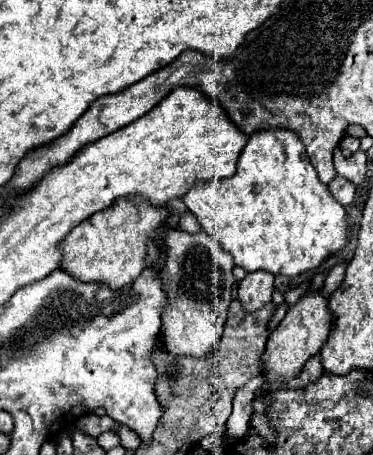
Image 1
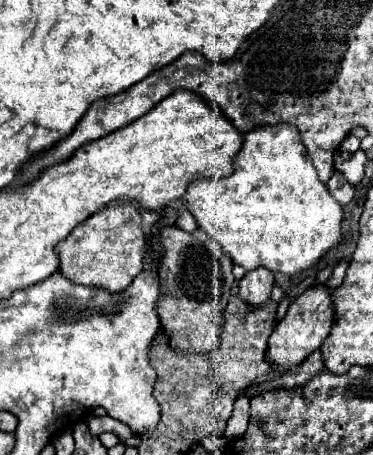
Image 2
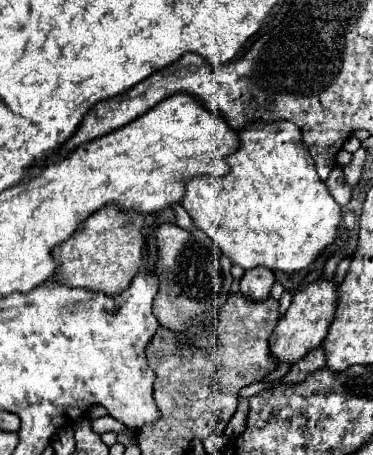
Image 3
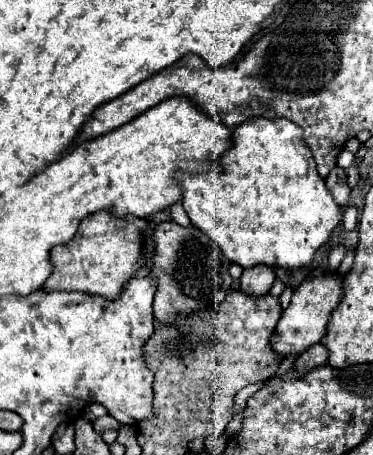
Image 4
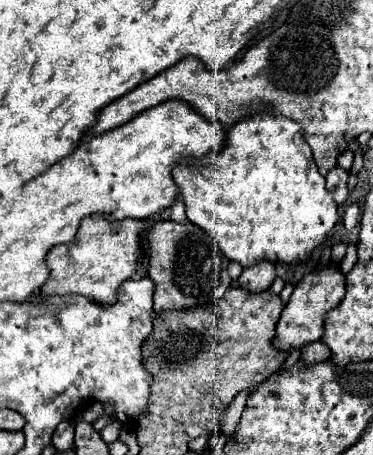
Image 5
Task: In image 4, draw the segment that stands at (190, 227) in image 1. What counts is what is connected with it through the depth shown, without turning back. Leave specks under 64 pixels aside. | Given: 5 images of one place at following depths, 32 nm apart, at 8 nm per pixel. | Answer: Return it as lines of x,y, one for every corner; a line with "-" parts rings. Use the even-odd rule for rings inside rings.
176,202
176,204
172,206
172,218
174,218
174,222
180,224
180,226
192,226
190,218
186,216
186,212
184,212
184,208
182,208
182,202

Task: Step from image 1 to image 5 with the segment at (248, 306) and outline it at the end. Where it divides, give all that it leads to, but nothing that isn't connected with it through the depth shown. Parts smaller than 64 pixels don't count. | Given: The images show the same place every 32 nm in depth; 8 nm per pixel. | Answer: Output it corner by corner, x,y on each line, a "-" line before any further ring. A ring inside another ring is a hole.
258,262
254,266
248,266
240,274
238,282
240,282
240,288
258,294
258,292
268,290
272,286
274,278
276,278
276,268
270,262

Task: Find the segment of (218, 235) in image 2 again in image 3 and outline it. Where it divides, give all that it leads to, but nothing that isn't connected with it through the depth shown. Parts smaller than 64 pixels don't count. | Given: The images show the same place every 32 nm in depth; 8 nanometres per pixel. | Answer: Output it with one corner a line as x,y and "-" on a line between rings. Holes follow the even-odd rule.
280,120
274,124
254,122
238,132
240,148
228,156
230,174
222,178
198,176
188,180
182,206
192,216
196,228
208,232
224,256
246,270
256,266
266,266
270,270
280,270
286,274
300,272
308,268
326,246
330,246
338,236
338,226
342,220
342,206
330,196
326,184
320,180
314,168
314,160
302,142
300,128
292,122

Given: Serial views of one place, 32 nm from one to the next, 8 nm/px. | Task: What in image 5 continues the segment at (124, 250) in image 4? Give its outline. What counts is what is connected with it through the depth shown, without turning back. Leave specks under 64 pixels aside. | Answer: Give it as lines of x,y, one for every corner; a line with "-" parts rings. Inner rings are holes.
92,214
82,220
78,234
68,244
58,244
48,252
48,268
50,278
40,288
42,296
50,294
82,294
100,304
114,304
116,292
120,284
138,268
142,251
140,248
140,232
144,229
144,221
134,218
110,222
104,214

